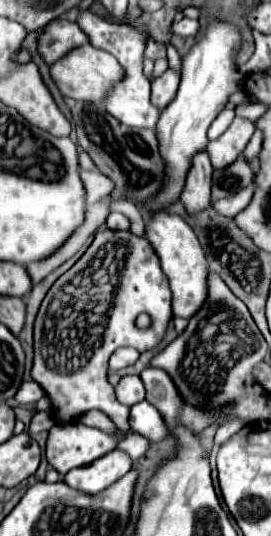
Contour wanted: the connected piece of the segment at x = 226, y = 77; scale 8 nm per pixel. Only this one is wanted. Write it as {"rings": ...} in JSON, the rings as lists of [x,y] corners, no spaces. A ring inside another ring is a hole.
{"rings":[[[214,19],[208,23],[202,37],[194,43],[194,47],[186,53],[186,57],[182,57],[182,81],[178,93],[174,101],[162,109],[162,121],[158,123],[158,139],[162,141],[162,153],[166,153],[170,169],[174,169],[174,177],[182,177],[182,181],[166,181],[166,189],[162,189],[158,199],[152,205],[148,205],[148,209],[168,207],[172,201],[180,197],[192,155],[206,149],[208,145],[206,131],[210,123],[226,107],[228,97],[242,89],[244,75],[236,65],[240,45],[242,45],[240,29],[234,23]]]}

